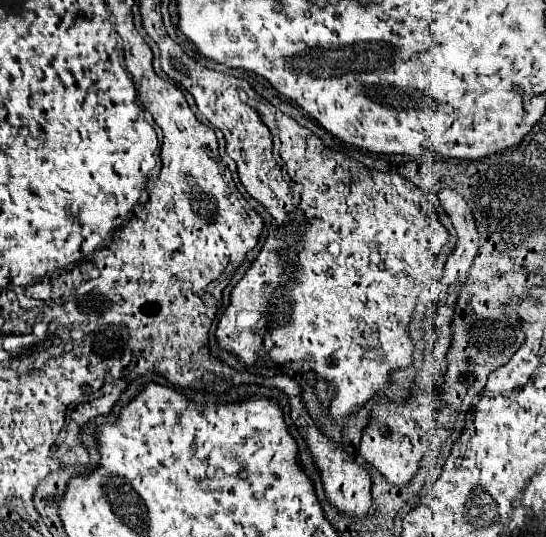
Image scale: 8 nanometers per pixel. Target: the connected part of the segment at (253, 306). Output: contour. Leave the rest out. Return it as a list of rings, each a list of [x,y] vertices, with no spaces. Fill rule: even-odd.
[[[172,40],[172,52],[168,52],[168,48],[164,48],[164,52],[160,52],[160,56],[172,56],[172,60],[160,60],[160,64],[168,64],[168,68],[172,68],[172,80],[174,82],[178,82],[178,84],[182,84],[192,96],[194,96],[194,100],[196,100],[196,106],[198,106],[198,110],[214,124],[214,126],[218,126],[220,130],[222,130],[222,134],[224,134],[224,138],[226,138],[226,152],[230,154],[230,158],[236,162],[236,166],[238,166],[238,174],[240,174],[240,182],[244,184],[244,188],[246,188],[246,192],[254,198],[254,200],[258,200],[264,208],[268,208],[268,212],[272,214],[272,236],[268,236],[266,238],[266,244],[262,246],[262,250],[258,252],[258,256],[256,256],[256,260],[250,264],[250,268],[246,270],[246,274],[244,274],[244,278],[234,286],[234,290],[232,290],[232,296],[230,296],[230,306],[226,308],[226,312],[224,312],[224,316],[220,318],[220,324],[218,324],[218,330],[216,330],[216,338],[218,338],[218,342],[220,342],[220,346],[224,348],[224,350],[232,350],[236,356],[244,356],[244,360],[248,360],[248,364],[252,364],[252,362],[256,362],[256,360],[274,360],[274,362],[300,362],[300,364],[304,364],[304,370],[314,370],[314,372],[318,372],[318,376],[322,376],[322,378],[326,378],[328,382],[334,382],[334,386],[332,386],[332,390],[336,393],[334,395],[329,408],[329,414],[334,420],[343,419],[355,412],[357,412],[366,401],[370,400],[378,390],[382,390],[382,388],[386,388],[386,384],[388,384],[388,376],[390,376],[390,372],[392,370],[396,370],[396,368],[408,368],[410,364],[412,364],[412,350],[414,350],[414,344],[410,342],[410,338],[408,338],[408,324],[410,324],[410,320],[412,320],[412,312],[414,312],[414,306],[416,306],[416,300],[418,300],[418,294],[422,292],[422,288],[428,284],[428,280],[430,280],[430,268],[432,268],[432,258],[442,250],[442,246],[448,242],[448,230],[442,226],[442,222],[438,220],[438,215],[434,207],[430,205],[426,196],[424,196],[424,192],[420,190],[420,188],[416,188],[412,182],[408,182],[406,178],[402,178],[402,176],[398,176],[398,174],[388,174],[388,172],[378,172],[378,170],[368,170],[364,164],[360,164],[360,162],[356,162],[356,160],[348,160],[346,156],[342,156],[340,152],[334,152],[334,150],[330,150],[330,148],[326,148],[324,144],[322,144],[322,140],[318,138],[318,136],[314,136],[310,130],[306,130],[304,126],[300,126],[300,124],[296,124],[296,122],[292,122],[290,118],[286,120],[286,122],[280,122],[278,124],[278,138],[280,138],[280,150],[278,152],[274,152],[274,136],[272,136],[272,132],[264,126],[262,130],[258,130],[258,124],[264,124],[262,120],[260,120],[260,114],[258,114],[257,110],[254,107],[251,107],[247,104],[244,104],[240,100],[240,96],[238,96],[238,83],[247,83],[244,80],[235,78],[234,76],[226,76],[226,74],[222,74],[222,72],[216,72],[216,70],[210,70],[210,68],[204,68],[204,66],[200,66],[196,60],[192,60],[174,40]],[[240,312],[258,312],[260,314],[260,318],[258,318],[258,322],[254,322],[254,326],[250,326],[250,328],[238,328],[238,314]]]

